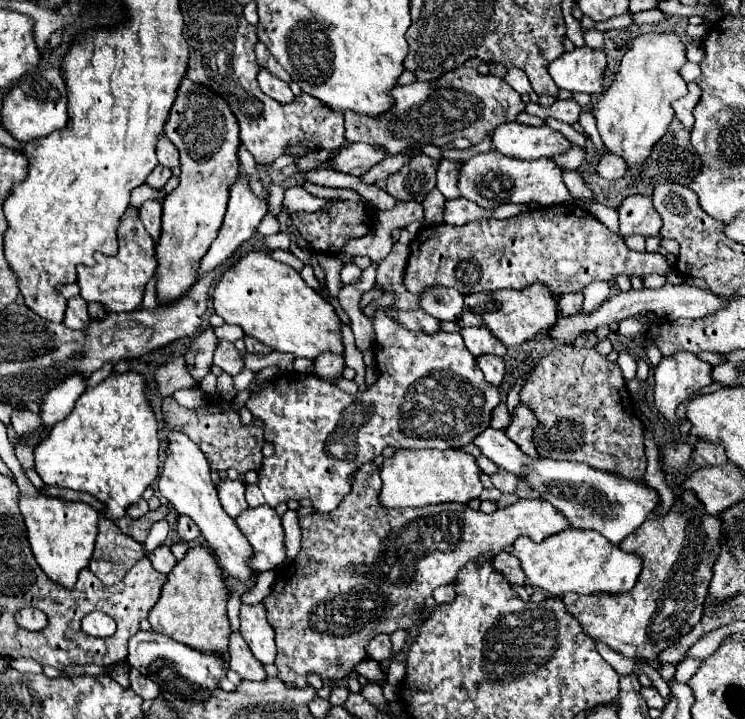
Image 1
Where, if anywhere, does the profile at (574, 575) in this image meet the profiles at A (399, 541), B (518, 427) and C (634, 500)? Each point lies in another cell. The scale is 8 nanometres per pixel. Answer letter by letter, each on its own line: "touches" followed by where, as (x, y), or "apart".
A: touches (536, 541)
B: apart
C: touches (597, 531)

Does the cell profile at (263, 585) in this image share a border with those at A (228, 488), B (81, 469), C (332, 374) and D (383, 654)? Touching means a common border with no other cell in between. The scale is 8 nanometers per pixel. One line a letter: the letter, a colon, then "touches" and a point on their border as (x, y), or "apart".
A: apart
B: apart
C: apart
D: apart

